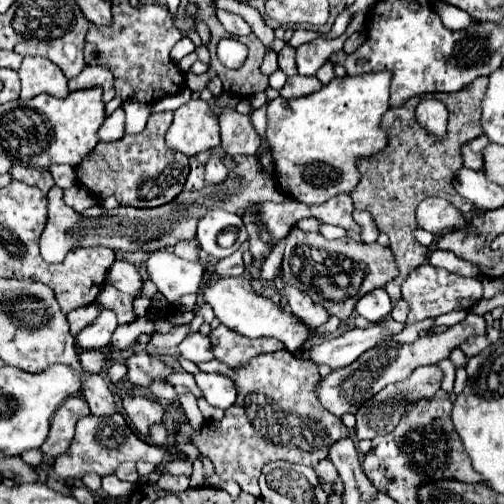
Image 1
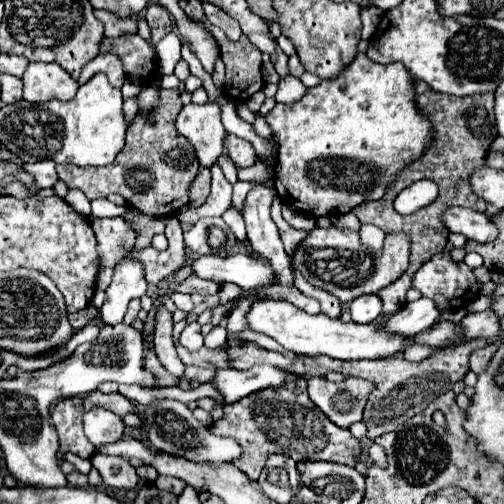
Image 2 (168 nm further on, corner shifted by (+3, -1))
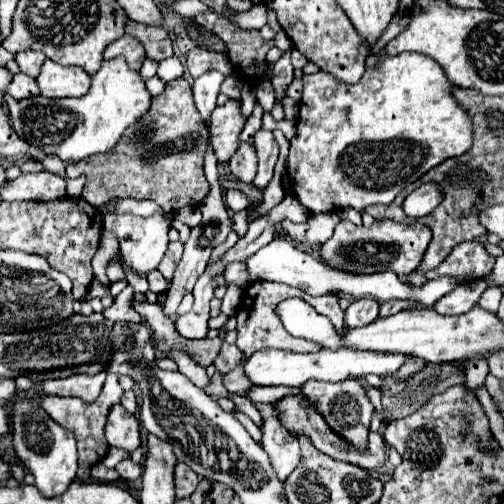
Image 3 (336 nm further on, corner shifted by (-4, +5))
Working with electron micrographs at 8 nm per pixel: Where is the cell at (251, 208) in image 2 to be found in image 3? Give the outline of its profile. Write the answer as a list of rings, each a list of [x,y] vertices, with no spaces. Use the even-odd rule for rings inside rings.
[[[259,130],[255,134],[255,150],[257,150],[259,166],[257,166],[257,174],[253,178],[253,184],[259,190],[265,190],[267,184],[271,182],[271,178],[273,178],[273,168],[277,164],[279,146],[277,146],[277,142],[275,142],[275,138],[273,138],[271,132]]]

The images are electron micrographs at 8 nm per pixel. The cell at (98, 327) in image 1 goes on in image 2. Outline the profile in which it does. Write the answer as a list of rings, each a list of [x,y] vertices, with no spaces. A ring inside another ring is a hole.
[[[126,254],[114,268],[114,278],[110,288],[106,290],[106,300],[102,304],[100,320],[104,324],[116,324],[122,322],[126,314],[126,306],[132,298],[144,296],[148,290],[146,278],[144,278],[144,266]]]

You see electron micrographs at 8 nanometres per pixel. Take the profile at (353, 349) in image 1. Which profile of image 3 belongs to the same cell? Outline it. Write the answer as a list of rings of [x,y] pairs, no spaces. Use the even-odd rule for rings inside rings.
[[[477,280],[473,284],[461,284],[451,294],[445,294],[443,298],[439,298],[439,302],[435,302],[433,310],[437,314],[443,314],[443,316],[463,314],[477,304],[477,300],[479,300],[479,296],[483,294],[485,288],[487,288],[485,280]]]

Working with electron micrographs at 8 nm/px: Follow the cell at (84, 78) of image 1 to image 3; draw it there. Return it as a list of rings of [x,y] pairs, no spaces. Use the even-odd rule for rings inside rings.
[[[121,36],[119,40],[111,42],[103,52],[105,60],[111,60],[115,56],[123,56],[127,60],[127,66],[131,66],[131,70],[139,70],[143,64],[143,58],[145,58],[145,50],[137,38]]]

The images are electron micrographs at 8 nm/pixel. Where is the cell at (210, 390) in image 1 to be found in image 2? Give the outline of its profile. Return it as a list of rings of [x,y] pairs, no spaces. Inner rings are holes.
[[[254,364],[248,370],[220,368],[212,382],[222,392],[226,404],[230,404],[264,388],[282,388],[288,380],[288,374],[288,368],[278,368],[272,364]]]

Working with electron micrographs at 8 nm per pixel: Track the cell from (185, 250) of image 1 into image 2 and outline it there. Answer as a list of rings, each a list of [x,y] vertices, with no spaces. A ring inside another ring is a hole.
[[[166,218],[164,233],[168,239],[168,250],[160,252],[154,246],[150,246],[140,250],[138,256],[134,256],[144,264],[146,280],[152,286],[158,286],[158,282],[162,282],[164,278],[174,276],[186,262],[184,232],[177,218]]]

